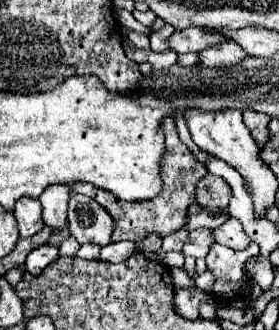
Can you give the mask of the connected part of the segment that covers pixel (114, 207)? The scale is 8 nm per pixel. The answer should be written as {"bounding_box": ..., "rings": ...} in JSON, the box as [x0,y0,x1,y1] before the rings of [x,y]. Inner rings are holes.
{"bounding_box":[71,118,207,242],"rings":[[[167,118],[163,122],[163,130],[165,130],[165,142],[167,142],[167,150],[161,162],[161,178],[163,178],[163,192],[147,202],[125,202],[119,200],[115,194],[105,192],[101,188],[95,188],[93,184],[87,182],[77,182],[73,184],[71,192],[77,194],[85,194],[89,198],[93,198],[95,202],[99,202],[113,218],[115,222],[115,230],[111,236],[111,242],[121,242],[121,240],[131,240],[131,242],[139,242],[149,234],[157,234],[157,236],[169,236],[177,230],[181,230],[187,224],[187,208],[195,202],[195,184],[205,176],[207,168],[205,164],[197,162],[193,158],[193,154],[189,152],[189,148],[179,140],[177,136],[177,128],[175,128],[175,120]]]}

